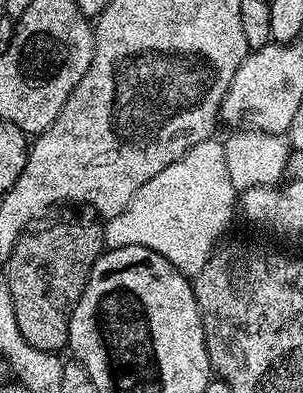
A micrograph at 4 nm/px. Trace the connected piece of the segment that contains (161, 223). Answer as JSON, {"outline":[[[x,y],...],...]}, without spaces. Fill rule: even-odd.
{"outline":[[[210,138],[199,142],[199,146],[191,146],[183,158],[171,162],[167,170],[159,170],[151,182],[143,182],[131,202],[127,202],[123,214],[115,214],[104,221],[105,243],[109,248],[147,246],[163,254],[163,258],[167,258],[167,262],[171,262],[171,266],[178,268],[184,276],[192,278],[199,274],[199,270],[203,270],[213,249],[224,237],[221,235],[233,220],[233,207],[237,200],[239,204],[238,189],[231,182],[231,174],[227,174],[224,143],[220,139],[217,141],[217,138]]]}

